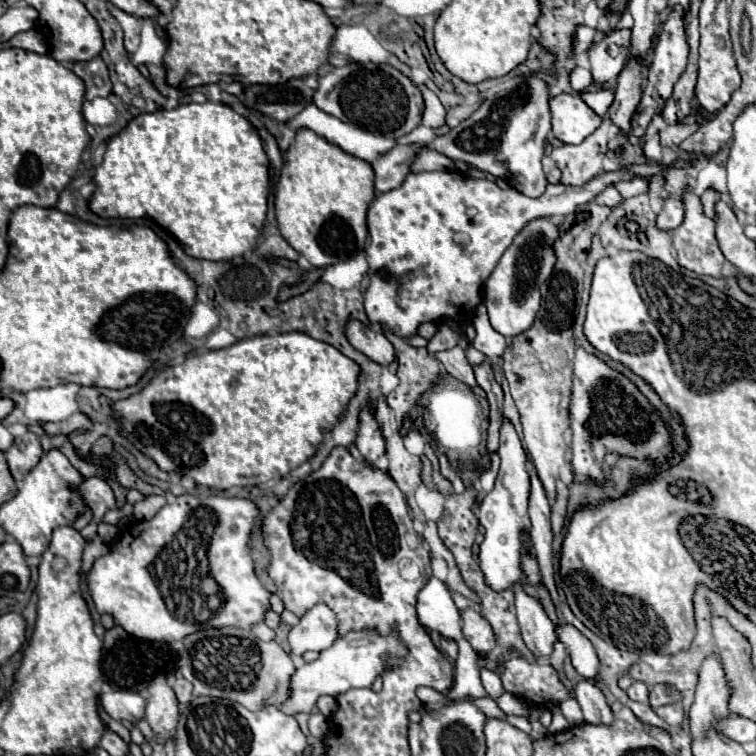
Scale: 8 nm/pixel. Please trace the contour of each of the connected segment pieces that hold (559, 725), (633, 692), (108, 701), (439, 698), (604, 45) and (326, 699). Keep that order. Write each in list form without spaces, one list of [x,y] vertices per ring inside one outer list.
[[[552,708],[550,712],[552,712],[552,724],[550,724],[548,732],[550,732],[550,734],[556,734],[556,732],[566,730],[566,728],[568,728],[568,720],[562,716],[560,708]]]
[[[634,682],[628,690],[626,690],[628,698],[634,700],[634,702],[642,702],[642,704],[648,704],[648,686],[642,684],[642,682]]]
[[[118,690],[102,694],[102,706],[114,720],[128,720],[136,724],[144,716],[146,700],[138,692]]]
[[[426,686],[418,688],[416,696],[418,696],[418,698],[422,700],[422,702],[426,702],[426,704],[430,704],[430,702],[438,702],[438,704],[446,704],[446,702],[448,702],[444,694],[440,694],[440,692],[432,690],[432,688],[426,688]]]
[[[614,30],[588,50],[596,84],[614,82],[630,56],[630,30]]]
[[[329,695],[321,696],[317,700],[318,709],[328,718],[336,711],[337,706],[338,705],[335,698]]]

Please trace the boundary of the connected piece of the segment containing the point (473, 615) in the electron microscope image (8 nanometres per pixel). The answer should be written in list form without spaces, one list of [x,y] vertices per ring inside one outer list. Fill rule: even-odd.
[[[462,610],[462,632],[478,654],[488,656],[496,648],[496,638],[490,624],[476,610]]]

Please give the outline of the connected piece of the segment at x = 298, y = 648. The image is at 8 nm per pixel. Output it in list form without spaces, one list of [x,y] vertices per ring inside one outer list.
[[[316,604],[310,608],[300,622],[290,630],[288,642],[292,654],[302,656],[306,650],[324,650],[338,638],[338,618],[326,604]]]

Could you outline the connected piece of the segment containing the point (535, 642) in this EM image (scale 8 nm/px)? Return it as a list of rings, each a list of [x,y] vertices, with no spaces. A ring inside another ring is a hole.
[[[520,584],[514,586],[514,594],[516,594],[516,614],[518,614],[518,624],[522,630],[524,644],[536,658],[548,658],[556,642],[552,622],[548,620],[540,602],[524,594]]]

